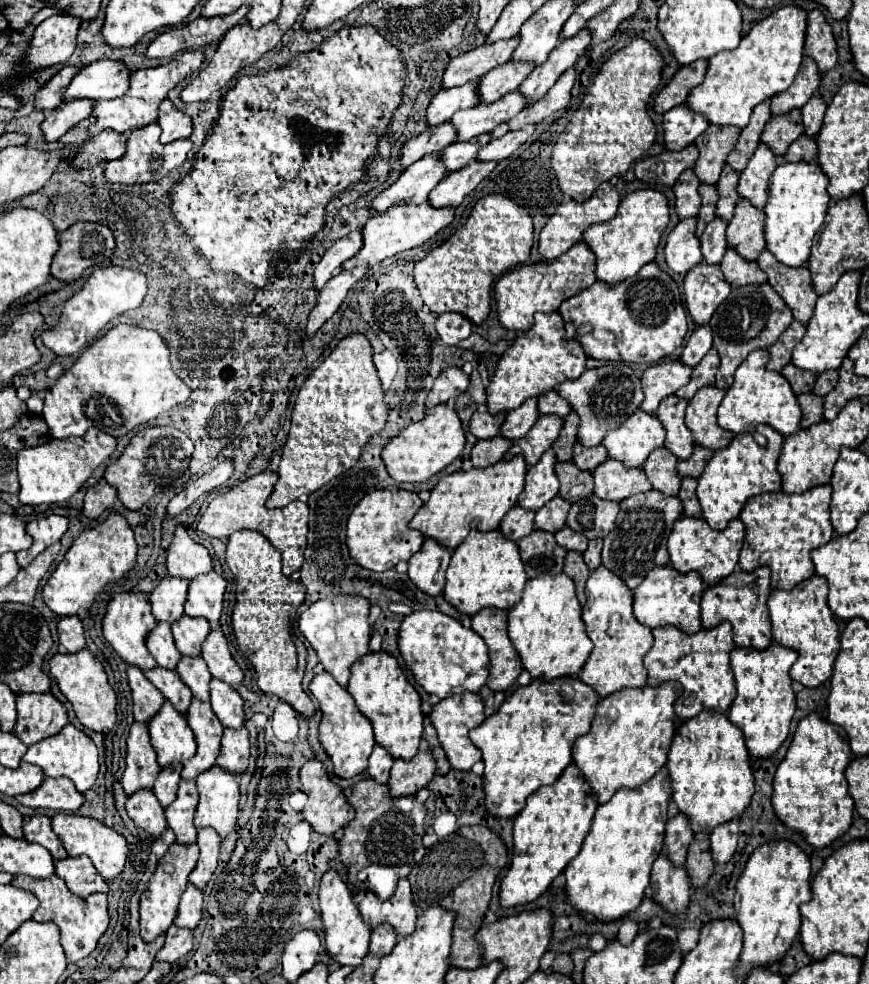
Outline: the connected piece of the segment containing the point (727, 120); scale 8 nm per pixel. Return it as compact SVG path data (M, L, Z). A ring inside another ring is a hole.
M795 4L777 8L771 16L757 22L749 34L741 38L735 50L717 52L709 58L709 68L703 84L695 86L687 98L689 108L705 114L711 124L747 126L751 110L765 98L775 96L791 86L803 60L807 30L807 12Z

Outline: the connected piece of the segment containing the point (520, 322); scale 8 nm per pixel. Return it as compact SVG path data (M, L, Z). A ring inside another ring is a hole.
M581 240L569 248L561 258L551 262L537 262L517 266L505 272L495 284L495 302L499 312L499 322L509 330L529 330L533 326L535 312L555 312L561 302L589 288L597 280L595 276L595 254Z

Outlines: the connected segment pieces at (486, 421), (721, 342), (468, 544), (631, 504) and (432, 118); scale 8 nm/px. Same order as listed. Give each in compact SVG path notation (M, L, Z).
M477 410L477 412L471 416L469 430L471 430L473 436L485 440L485 438L497 436L499 430L501 430L501 424L497 422L497 416L493 416L491 412L487 412L487 410Z
M769 282L733 288L729 298L717 308L709 322L713 328L713 346L721 356L721 366L717 370L715 384L719 388L729 388L733 384L733 374L737 366L749 356L749 352L757 348L769 348L791 322L791 308L781 300L781 296L777 296L775 288Z
M499 528L489 532L473 530L463 540L463 544L453 550L451 564L447 568L447 584L443 596L459 612L473 616L485 606L511 608L513 604L517 604L517 600L521 600L525 582L527 582L527 574L517 544L505 538Z
M649 490L637 496L629 496L621 502L621 512L615 520L615 528L605 536L603 542L603 564L617 572L625 580L625 584L635 590L645 572L653 566L669 564L669 552L667 552L667 538L673 528L673 522L681 516L681 500L677 496L665 496L657 490Z
M463 84L449 92L437 92L427 108L427 126L445 124L457 110L467 110L475 104L479 104L479 100L473 96L473 84Z

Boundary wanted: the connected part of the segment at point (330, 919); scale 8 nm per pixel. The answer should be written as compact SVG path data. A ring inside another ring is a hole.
M327 870L321 878L321 888L319 888L319 914L325 924L325 944L327 952L337 958L341 964L349 966L359 966L369 952L369 938L371 938L371 926L361 918L359 906L353 902L353 892L349 890L347 882L335 872Z

